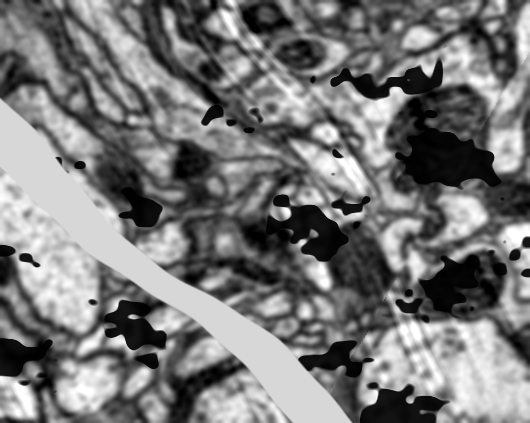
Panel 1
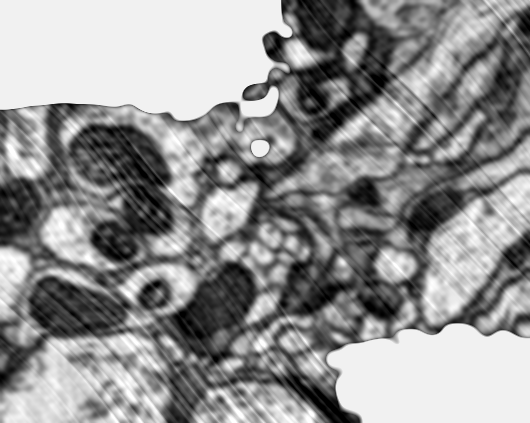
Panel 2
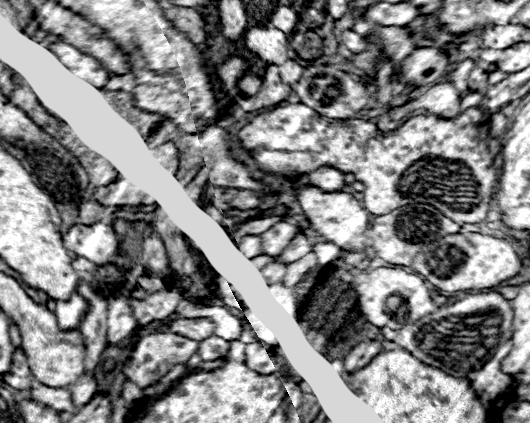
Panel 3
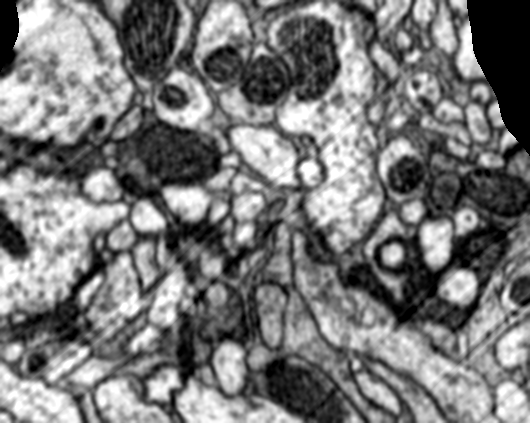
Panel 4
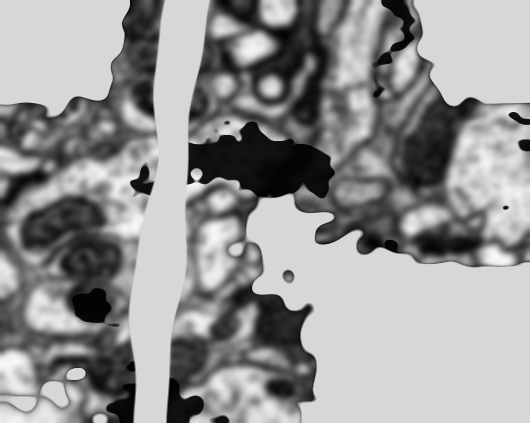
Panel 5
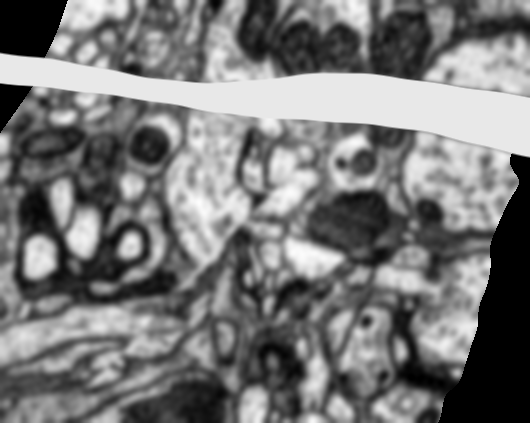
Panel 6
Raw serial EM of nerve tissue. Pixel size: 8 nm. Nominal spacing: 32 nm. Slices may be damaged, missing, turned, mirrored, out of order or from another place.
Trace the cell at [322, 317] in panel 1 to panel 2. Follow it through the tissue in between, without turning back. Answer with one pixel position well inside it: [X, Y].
[240, 346]

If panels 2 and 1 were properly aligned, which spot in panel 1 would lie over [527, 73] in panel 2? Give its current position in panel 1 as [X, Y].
[40, 32]

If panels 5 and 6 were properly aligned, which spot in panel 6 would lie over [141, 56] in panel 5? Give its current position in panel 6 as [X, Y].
[105, 142]

